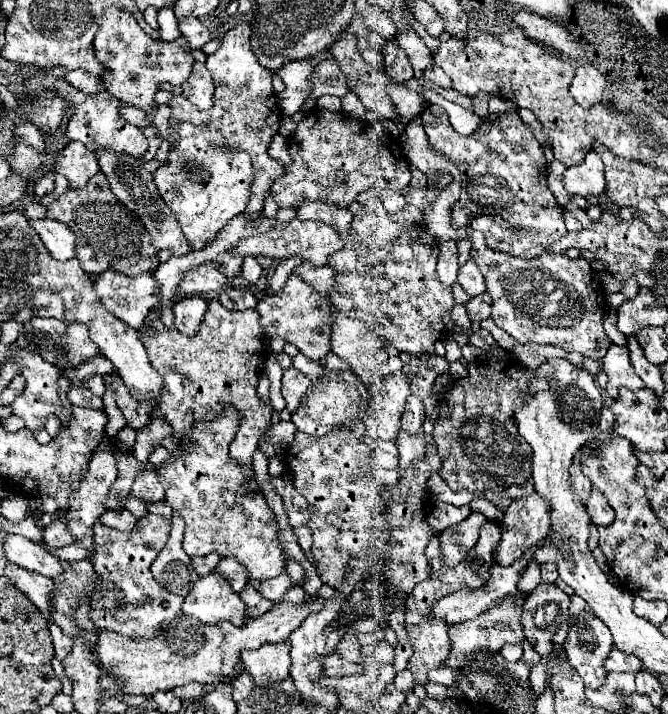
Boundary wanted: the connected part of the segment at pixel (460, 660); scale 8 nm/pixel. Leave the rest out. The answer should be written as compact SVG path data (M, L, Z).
M510 596L510 598L502 600L498 606L494 606L492 610L480 614L478 618L450 626L448 628L448 634L450 634L450 656L442 664L446 668L458 670L458 668L468 664L468 660L464 660L464 658L468 658L468 654L476 652L478 648L488 646L492 652L498 652L504 644L520 644L522 638L524 638L524 630L522 630L522 624L520 624L522 604L524 604L524 598Z

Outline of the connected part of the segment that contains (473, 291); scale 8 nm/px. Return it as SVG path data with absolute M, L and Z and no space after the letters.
M470 258L466 264L460 266L458 270L458 284L464 288L464 292L468 296L478 296L482 292L486 292L486 286L484 286L484 278L476 266L476 262Z

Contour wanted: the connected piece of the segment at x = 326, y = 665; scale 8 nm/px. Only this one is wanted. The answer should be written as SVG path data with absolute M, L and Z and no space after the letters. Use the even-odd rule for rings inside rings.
M328 654L322 658L322 674L324 676L346 676L346 674L356 674L362 668L358 664L350 664L342 658L338 658L338 654Z

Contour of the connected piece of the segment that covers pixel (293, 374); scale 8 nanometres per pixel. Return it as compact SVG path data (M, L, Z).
M292 366L288 370L284 370L284 376L282 376L282 394L284 394L286 402L288 402L286 408L290 412L298 410L298 406L302 402L302 396L308 390L308 386L310 386L310 378L306 374L302 374L300 370L296 370Z

